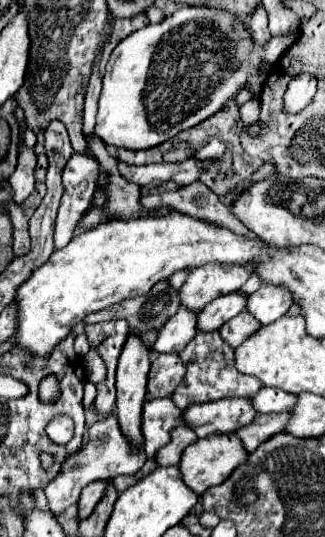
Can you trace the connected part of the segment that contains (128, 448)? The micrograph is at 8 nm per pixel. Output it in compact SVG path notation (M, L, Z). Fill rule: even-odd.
M114 415L94 423L88 429L86 441L82 445L82 449L78 451L78 457L70 457L70 461L66 461L66 469L62 469L62 473L50 481L50 485L44 489L48 503L50 503L50 511L54 515L62 513L66 507L70 507L72 503L76 503L80 499L80 491L90 483L90 481L98 481L98 479L114 479L116 475L134 475L136 471L142 469L142 465L146 463L146 453L144 453L144 445L134 447L130 443L130 439L120 431L118 419Z

